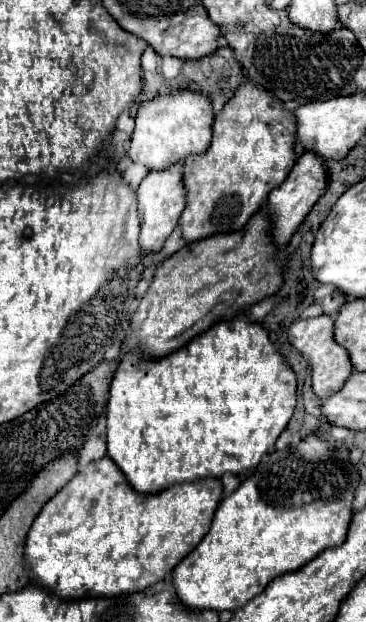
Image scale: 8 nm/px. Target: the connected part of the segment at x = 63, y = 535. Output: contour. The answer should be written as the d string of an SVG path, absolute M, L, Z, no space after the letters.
M104 456L84 466L62 490L58 490L34 520L26 542L26 566L32 570L34 582L48 586L58 598L94 598L140 592L164 580L174 566L188 556L210 530L214 512L222 500L222 480L206 478L196 482L174 484L158 494L142 498L122 470Z

